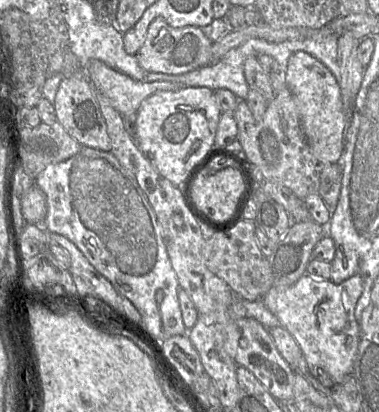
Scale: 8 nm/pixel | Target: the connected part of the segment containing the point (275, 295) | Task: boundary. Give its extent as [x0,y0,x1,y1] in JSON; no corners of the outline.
[261,274,362,385]

